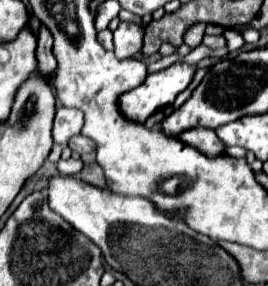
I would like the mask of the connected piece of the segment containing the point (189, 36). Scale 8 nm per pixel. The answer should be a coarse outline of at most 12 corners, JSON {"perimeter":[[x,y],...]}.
{"perimeter":[[205,23],[185,33],[185,45],[195,49],[205,35]]}

